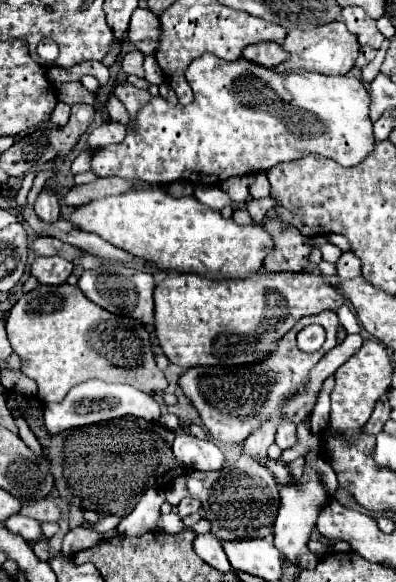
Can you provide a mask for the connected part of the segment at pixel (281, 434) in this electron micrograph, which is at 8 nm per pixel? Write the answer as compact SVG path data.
M279 424L279 432L277 432L277 446L281 450L293 448L297 444L297 426L295 424Z

